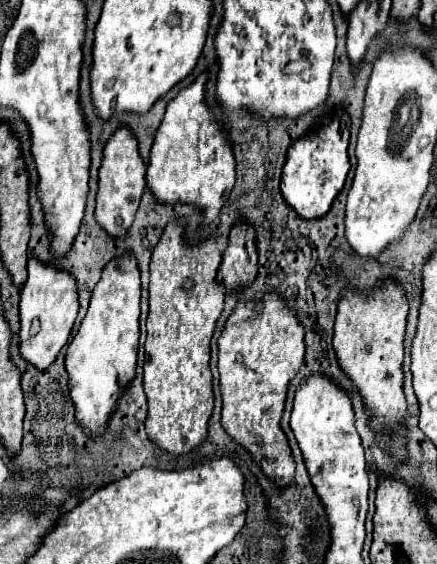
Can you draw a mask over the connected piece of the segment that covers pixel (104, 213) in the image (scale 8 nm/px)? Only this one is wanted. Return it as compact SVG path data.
M118 127L104 145L104 159L100 167L100 189L96 197L96 221L112 237L124 235L134 221L140 197L146 187L146 163L138 151L138 139L128 127Z

